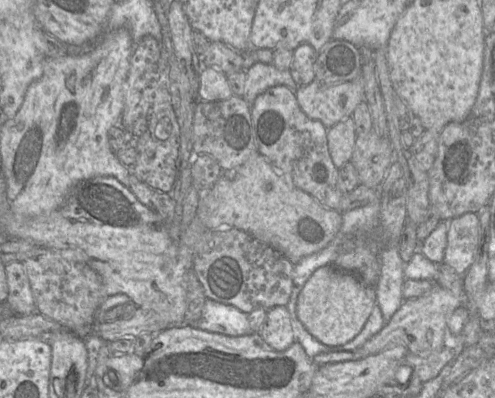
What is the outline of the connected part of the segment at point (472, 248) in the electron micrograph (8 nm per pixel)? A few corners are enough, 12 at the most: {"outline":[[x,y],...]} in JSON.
{"outline":[[479,218],[448,222],[443,262],[464,275],[479,240]]}

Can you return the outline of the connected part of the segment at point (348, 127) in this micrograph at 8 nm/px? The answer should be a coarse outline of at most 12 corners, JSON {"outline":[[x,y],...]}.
{"outline":[[347,117],[327,131],[336,168],[351,160],[356,141]]}

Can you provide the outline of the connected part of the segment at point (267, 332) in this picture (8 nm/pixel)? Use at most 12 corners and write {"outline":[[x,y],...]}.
{"outline":[[286,306],[268,309],[258,333],[276,351],[296,342]]}

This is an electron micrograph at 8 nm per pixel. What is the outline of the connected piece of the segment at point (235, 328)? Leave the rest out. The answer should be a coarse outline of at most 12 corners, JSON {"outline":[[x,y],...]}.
{"outline":[[206,299],[201,318],[186,322],[227,336],[250,332],[248,314]]}

